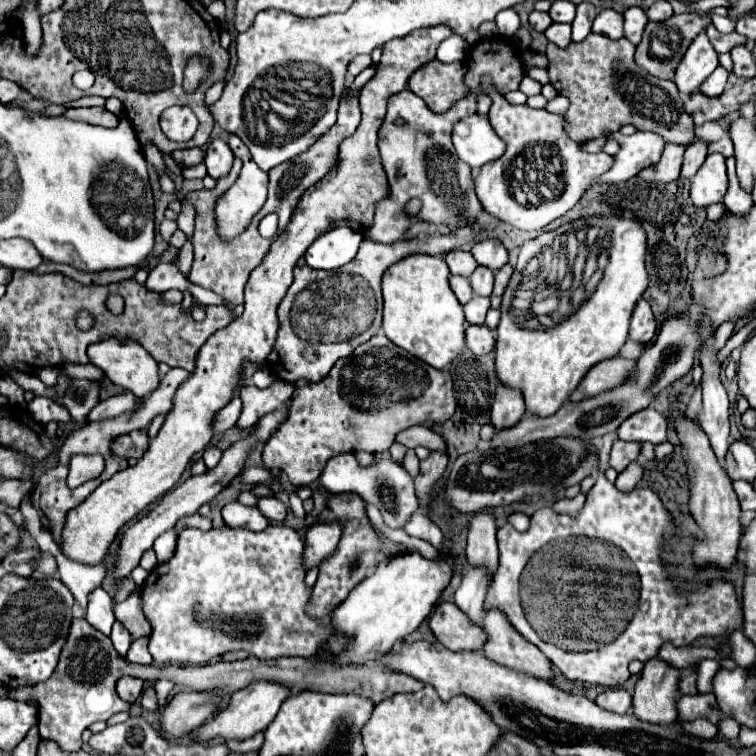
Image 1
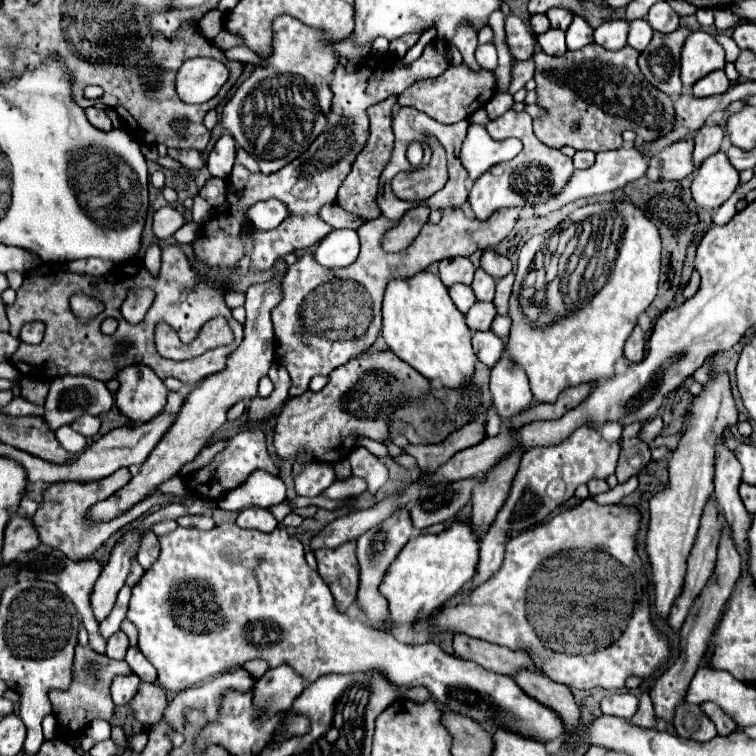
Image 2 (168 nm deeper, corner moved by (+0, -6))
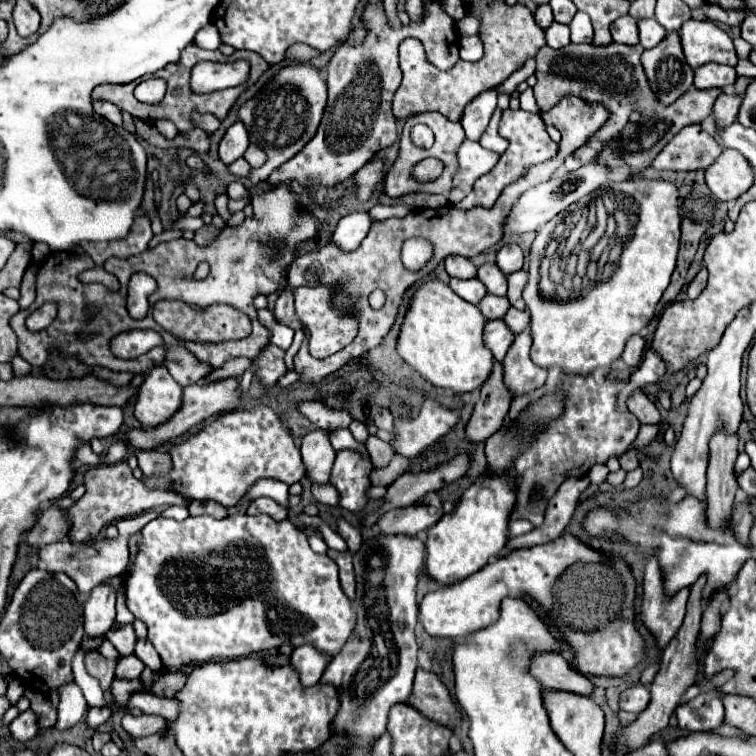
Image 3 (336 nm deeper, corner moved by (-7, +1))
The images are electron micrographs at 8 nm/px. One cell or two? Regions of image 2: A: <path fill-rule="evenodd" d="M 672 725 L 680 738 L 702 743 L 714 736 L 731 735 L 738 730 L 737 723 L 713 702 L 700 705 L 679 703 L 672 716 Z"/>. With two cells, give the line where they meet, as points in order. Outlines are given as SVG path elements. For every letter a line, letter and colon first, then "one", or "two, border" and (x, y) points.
A: two, border (700, 704), (702, 711), (714, 725), (717, 734)

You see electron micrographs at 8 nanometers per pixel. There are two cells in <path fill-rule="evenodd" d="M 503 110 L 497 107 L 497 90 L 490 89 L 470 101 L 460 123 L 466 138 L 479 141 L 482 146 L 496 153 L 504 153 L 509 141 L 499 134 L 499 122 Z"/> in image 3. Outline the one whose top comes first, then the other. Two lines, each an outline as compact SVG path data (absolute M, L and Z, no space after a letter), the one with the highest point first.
M490 89L470 101L470 103L466 105L462 118L460 119L460 123L466 133L466 138L479 141L484 131L486 131L488 124L490 124L490 119L496 109L496 89Z
M497 107L492 114L490 119L490 124L486 128L486 131L480 137L479 143L486 149L491 149L491 151L496 151L496 153L504 153L506 148L508 148L509 141L499 134L499 122L502 117L503 110Z

